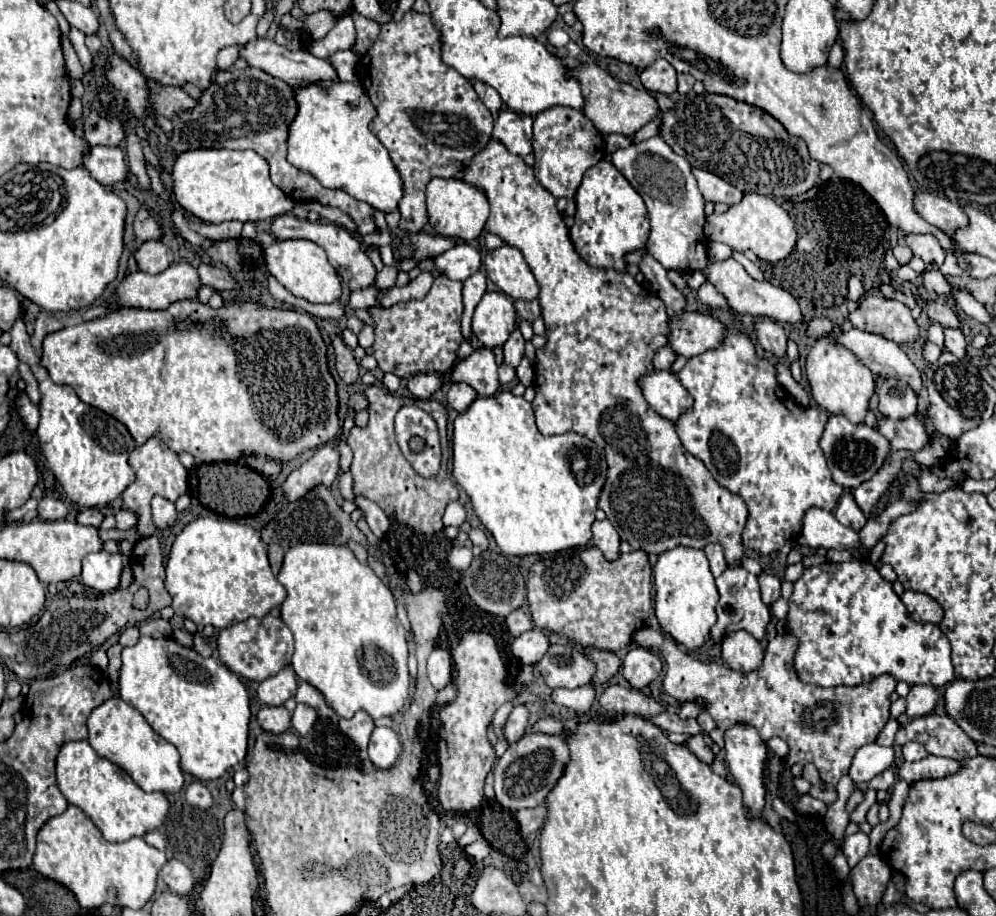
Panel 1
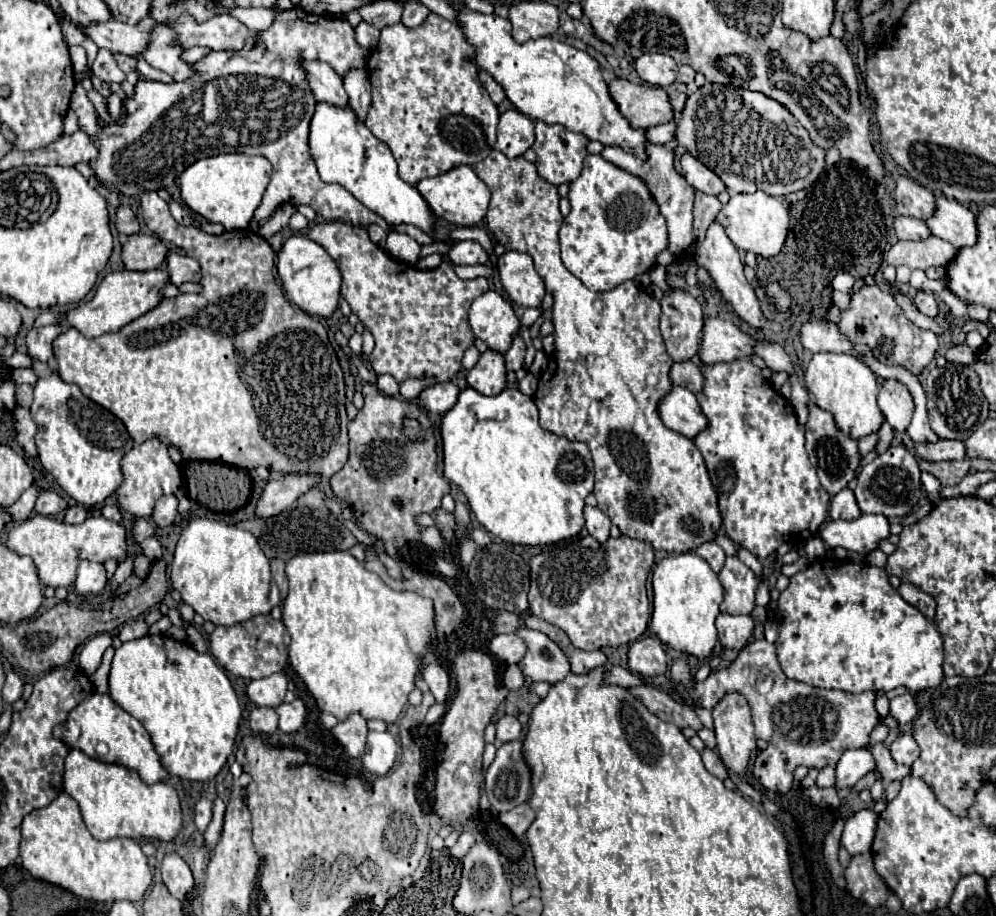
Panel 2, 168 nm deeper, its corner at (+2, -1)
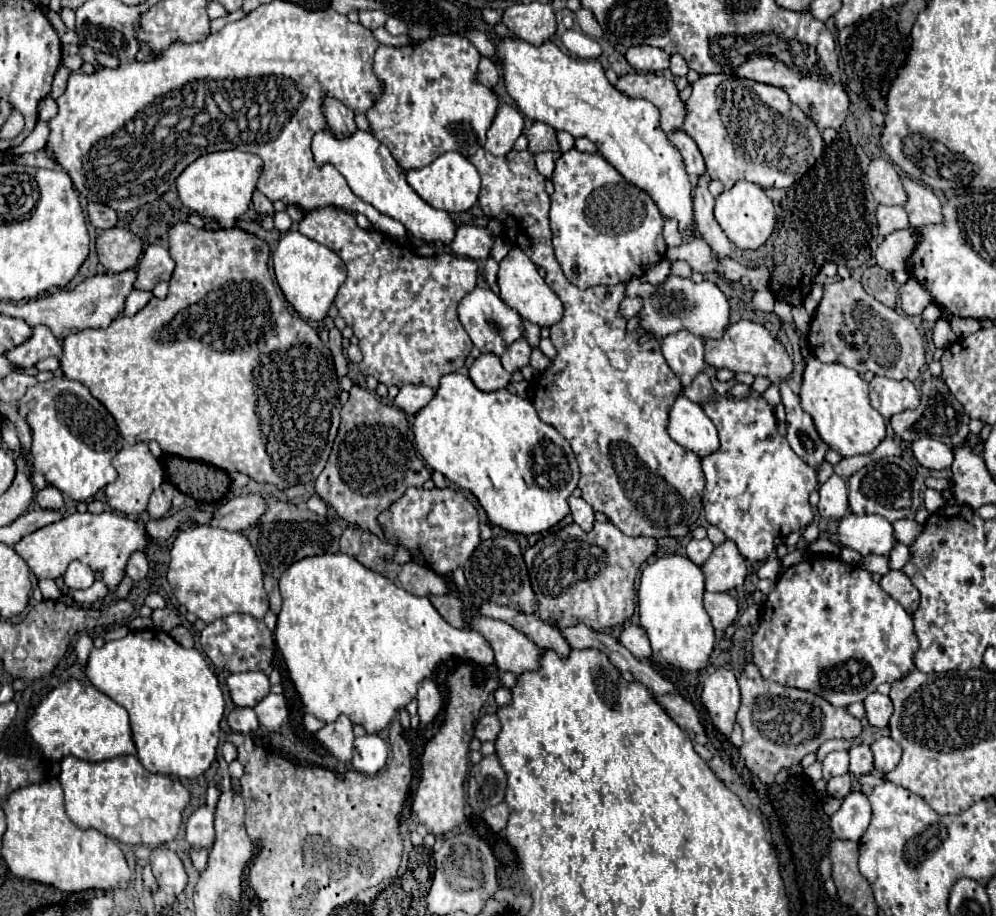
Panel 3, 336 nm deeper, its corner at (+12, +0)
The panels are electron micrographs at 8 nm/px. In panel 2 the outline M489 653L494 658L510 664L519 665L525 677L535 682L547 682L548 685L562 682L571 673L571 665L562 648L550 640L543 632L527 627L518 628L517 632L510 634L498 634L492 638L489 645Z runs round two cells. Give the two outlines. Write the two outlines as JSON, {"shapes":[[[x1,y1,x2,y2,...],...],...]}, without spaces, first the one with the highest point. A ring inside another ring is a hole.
{"shapes":[[[527,627,518,628,519,637,526,642,527,652,519,663,525,677,548,685,562,682,571,673,571,665,562,648,543,632]],[[515,633,498,634,489,645,490,655,508,665,519,665,526,652,526,642]]]}

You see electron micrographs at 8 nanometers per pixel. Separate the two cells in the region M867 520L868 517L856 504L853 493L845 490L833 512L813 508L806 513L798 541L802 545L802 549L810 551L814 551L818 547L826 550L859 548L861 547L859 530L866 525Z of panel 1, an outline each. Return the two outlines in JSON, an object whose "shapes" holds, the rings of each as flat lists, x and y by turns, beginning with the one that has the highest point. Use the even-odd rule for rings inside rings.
{"shapes":[[[845,490,843,495,840,496,833,514,840,524,847,525,855,530,861,530,868,520,868,517,856,504,853,493,849,490]],[[810,509,804,516,802,532,798,538,802,549,855,549,861,547,859,530,840,524,833,512]]]}

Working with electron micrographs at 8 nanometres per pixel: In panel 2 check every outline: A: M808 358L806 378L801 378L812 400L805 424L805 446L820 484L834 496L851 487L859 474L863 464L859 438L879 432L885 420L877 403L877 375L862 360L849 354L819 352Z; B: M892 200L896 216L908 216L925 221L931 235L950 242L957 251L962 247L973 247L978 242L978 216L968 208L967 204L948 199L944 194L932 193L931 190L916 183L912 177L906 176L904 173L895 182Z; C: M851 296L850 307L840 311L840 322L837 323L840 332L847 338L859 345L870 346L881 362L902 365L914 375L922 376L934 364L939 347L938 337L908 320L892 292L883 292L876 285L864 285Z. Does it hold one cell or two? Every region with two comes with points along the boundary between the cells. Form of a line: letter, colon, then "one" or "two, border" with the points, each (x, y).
A: two, border (811, 402), (829, 411), (833, 415), (834, 423), (844, 433), (857, 440)
B: two, border (936, 194), (934, 196), (936, 206), (933, 214), (925, 221)
C: one

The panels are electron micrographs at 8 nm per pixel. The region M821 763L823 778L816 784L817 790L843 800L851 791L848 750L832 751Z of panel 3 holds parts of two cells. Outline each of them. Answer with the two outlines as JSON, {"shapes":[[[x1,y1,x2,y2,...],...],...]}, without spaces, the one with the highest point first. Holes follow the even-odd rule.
{"shapes":[[[848,750,832,751,826,755,822,763,822,776,817,782,816,788,819,793,825,793,825,786,831,777,837,777,849,773,849,754]],[[848,774,831,777,825,786,825,793,833,798,843,800,851,791,851,779]]]}

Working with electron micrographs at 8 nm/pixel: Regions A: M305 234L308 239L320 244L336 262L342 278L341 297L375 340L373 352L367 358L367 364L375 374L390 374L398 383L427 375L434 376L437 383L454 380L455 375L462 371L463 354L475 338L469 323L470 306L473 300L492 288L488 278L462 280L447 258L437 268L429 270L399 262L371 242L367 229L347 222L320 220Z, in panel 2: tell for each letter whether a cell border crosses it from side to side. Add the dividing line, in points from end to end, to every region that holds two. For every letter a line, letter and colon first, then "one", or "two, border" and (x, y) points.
A: one

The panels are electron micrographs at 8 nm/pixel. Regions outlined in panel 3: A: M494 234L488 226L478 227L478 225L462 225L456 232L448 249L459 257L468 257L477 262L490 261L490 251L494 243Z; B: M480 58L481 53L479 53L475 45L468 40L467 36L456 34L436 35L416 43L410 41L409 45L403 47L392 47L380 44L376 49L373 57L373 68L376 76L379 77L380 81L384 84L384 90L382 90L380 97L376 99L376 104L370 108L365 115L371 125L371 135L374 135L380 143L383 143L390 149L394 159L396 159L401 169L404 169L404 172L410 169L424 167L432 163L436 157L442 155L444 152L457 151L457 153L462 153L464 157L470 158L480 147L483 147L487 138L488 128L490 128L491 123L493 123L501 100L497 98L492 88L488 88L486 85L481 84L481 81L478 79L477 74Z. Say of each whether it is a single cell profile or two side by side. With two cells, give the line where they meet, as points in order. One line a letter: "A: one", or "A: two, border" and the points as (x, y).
A: one
B: one

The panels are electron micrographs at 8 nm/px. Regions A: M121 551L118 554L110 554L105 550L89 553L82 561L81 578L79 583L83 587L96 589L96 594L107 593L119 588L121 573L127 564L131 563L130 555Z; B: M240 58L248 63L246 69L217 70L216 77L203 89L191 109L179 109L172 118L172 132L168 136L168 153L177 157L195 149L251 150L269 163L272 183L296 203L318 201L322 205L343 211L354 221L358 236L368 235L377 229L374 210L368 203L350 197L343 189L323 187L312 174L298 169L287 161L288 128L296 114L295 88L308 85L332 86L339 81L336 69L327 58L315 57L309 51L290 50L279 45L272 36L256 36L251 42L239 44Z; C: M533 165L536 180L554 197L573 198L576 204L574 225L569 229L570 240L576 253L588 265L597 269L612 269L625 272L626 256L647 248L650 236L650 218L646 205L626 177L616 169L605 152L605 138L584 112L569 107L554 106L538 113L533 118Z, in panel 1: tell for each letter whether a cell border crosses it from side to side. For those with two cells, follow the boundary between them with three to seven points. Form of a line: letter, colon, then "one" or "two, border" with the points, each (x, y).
A: one
B: two, border (248, 66), (261, 68), (286, 81), (294, 88)
C: two, border (606, 157), (602, 157), (582, 175), (575, 195), (572, 197)

